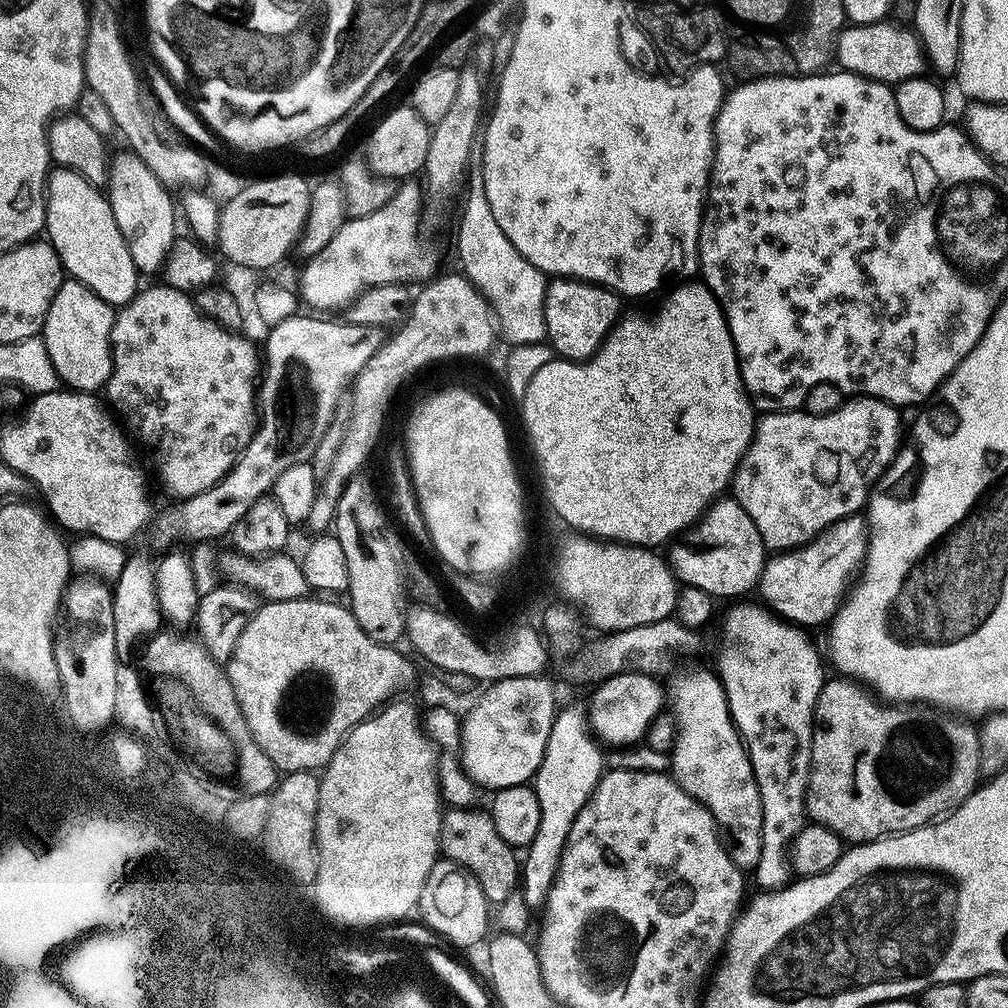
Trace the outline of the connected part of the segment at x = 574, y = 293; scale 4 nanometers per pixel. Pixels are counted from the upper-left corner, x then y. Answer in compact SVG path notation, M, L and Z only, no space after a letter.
M553 279L545 298L547 343L561 360L583 362L599 352L612 329L623 315L623 297L602 288L600 285L586 284L578 280Z

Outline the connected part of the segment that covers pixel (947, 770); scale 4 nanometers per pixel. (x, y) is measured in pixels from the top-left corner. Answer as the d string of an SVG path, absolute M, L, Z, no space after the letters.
M851 678L829 679L825 683L822 694L818 698L816 707L816 733L812 747L812 773L808 779L808 819L811 823L820 824L827 828L833 836L839 836L841 841L852 846L873 844L876 840L883 840L890 836L900 836L904 832L913 832L927 824L935 824L949 812L965 804L982 784L980 770L980 734L971 728L967 719L947 711L930 708L926 704L897 704L889 706L885 701L877 698L863 684Z

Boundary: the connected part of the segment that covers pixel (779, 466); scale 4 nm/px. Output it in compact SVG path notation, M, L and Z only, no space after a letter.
M861 396L849 399L837 412L825 416L811 416L808 410L770 412L759 417L756 433L744 461L732 481L734 499L754 518L754 526L773 553L793 552L795 548L814 542L820 533L851 516L859 516L867 509L876 485L888 473L900 455L906 428L900 421L901 409L878 398Z

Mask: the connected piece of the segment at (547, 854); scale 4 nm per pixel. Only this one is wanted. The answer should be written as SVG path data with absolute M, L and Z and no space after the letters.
M583 707L568 708L565 712L563 709L557 715L546 746L546 758L534 781L538 802L542 802L542 826L538 826L538 838L534 838L532 845L526 849L522 864L522 895L530 910L540 910L547 905L550 890L562 866L562 854L568 845L570 830L574 830L578 814L582 814L606 775L606 752L603 750Z

